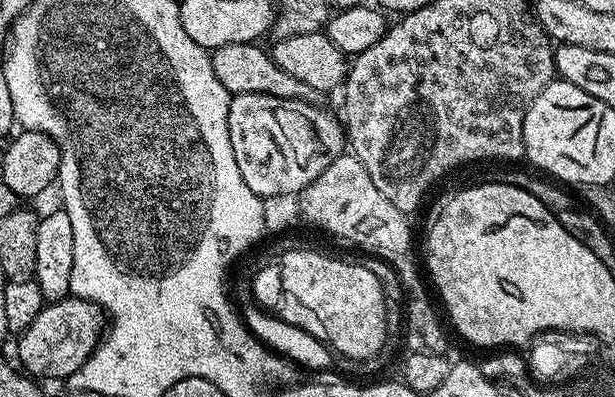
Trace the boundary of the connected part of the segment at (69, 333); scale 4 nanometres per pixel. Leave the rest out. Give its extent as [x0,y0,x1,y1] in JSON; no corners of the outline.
[17,295,108,379]

